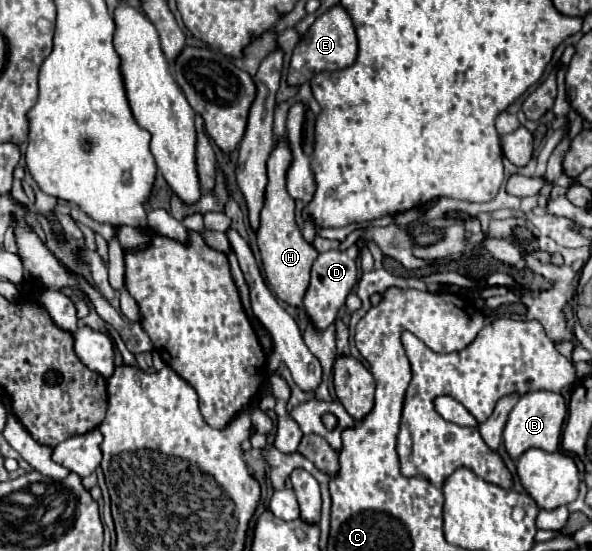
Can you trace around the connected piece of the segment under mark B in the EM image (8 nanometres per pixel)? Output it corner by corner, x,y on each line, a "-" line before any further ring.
535,390
521,396
515,408
509,412
509,420
503,430
503,442
509,456
517,460
529,448
541,448
547,452
559,450
565,418
567,418
567,404
565,404
563,394
549,392
549,390

